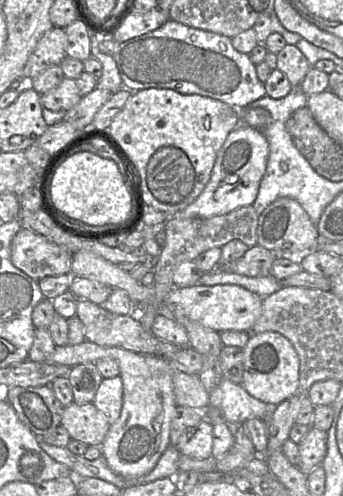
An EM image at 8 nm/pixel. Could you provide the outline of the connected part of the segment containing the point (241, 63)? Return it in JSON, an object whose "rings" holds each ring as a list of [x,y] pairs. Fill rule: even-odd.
{"rings":[[[170,18],[154,31],[117,43],[112,57],[123,86],[131,92],[166,88],[181,94],[209,97],[235,109],[245,109],[266,95],[264,84],[257,77],[256,65],[248,54],[233,47],[231,38]]]}

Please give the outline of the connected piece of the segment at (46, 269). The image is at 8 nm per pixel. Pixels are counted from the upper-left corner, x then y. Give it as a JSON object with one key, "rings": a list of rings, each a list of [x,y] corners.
{"rings":[[[21,228],[11,242],[12,264],[37,281],[48,276],[71,274],[72,255],[73,253],[66,247],[57,245],[26,228]]]}

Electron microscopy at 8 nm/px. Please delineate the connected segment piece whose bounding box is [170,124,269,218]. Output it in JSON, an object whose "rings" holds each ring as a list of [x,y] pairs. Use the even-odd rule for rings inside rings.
{"rings":[[[240,124],[226,137],[217,154],[210,179],[202,193],[183,211],[170,217],[209,218],[252,205],[266,170],[268,155],[269,144],[262,131]]]}

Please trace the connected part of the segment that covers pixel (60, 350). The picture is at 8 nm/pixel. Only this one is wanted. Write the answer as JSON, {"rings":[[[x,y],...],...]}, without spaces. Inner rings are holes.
{"rings":[[[87,340],[77,345],[56,346],[43,363],[73,367],[81,363],[95,363],[101,358],[112,358],[117,362],[123,383],[121,413],[110,425],[100,446],[102,456],[113,472],[126,479],[138,479],[155,467],[170,445],[171,421],[177,407],[172,383],[175,370],[166,358],[120,347],[100,346]]]}

